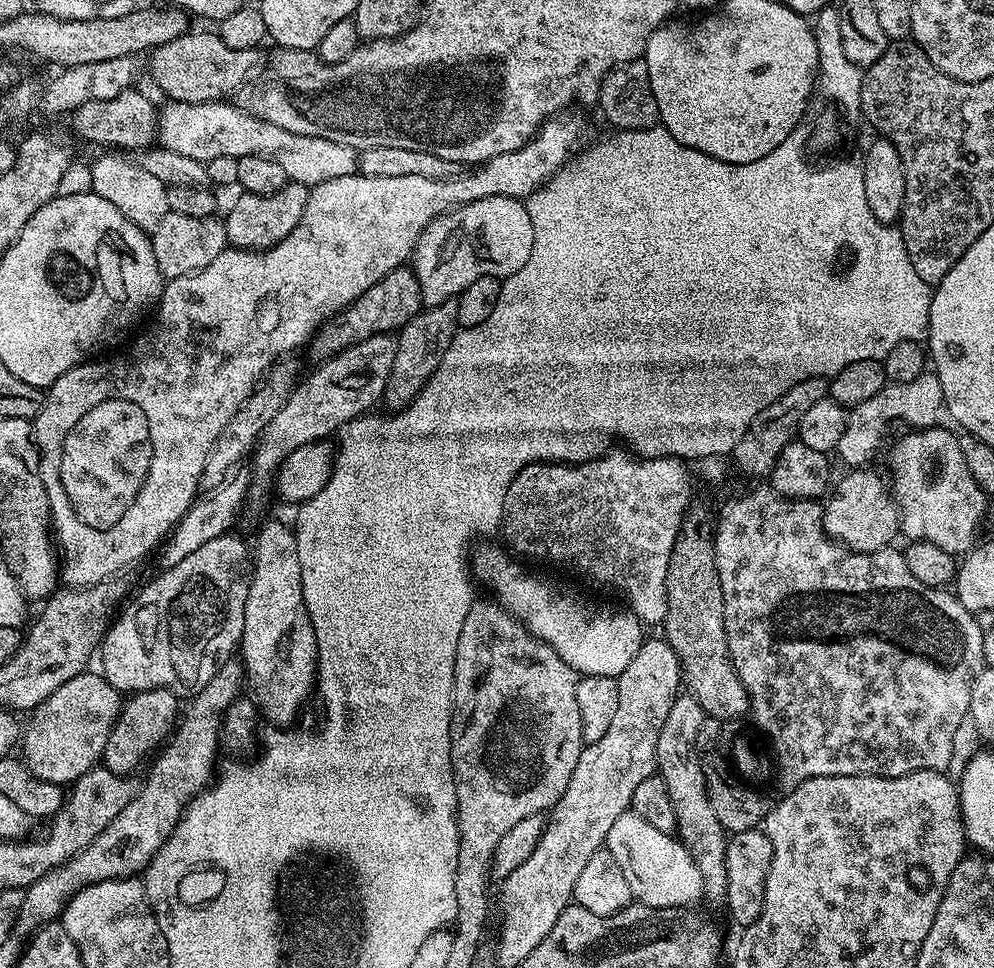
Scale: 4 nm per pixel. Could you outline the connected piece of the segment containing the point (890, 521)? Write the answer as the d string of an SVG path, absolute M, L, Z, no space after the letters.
M861 466L855 470L845 471L845 476L841 480L839 477L835 481L834 487L826 500L828 505L825 503L822 508L824 513L824 531L832 539L837 540L844 547L850 548L854 552L877 552L887 548L893 543L891 540L896 535L899 537L902 532L900 527L900 508L896 504L896 497L889 481L885 477L883 480L878 473L871 472L870 469L871 467Z

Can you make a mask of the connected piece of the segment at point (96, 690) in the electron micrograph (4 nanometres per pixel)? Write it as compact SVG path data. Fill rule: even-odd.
M86 670L70 678L70 682L58 686L58 690L54 690L54 694L50 694L50 698L46 698L46 702L37 706L31 713L32 721L26 724L22 732L24 763L39 780L54 782L61 786L75 784L78 778L82 778L82 774L86 774L91 768L101 763L106 742L110 738L110 730L120 717L121 707L122 693L114 686L110 686L110 682L99 671Z

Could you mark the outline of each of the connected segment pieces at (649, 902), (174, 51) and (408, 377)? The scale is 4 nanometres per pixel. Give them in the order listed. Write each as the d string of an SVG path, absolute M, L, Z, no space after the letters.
M634 811L624 812L622 818L610 826L606 851L618 866L622 866L622 874L626 874L626 882L630 882L632 895L641 904L651 908L685 910L705 899L704 879L692 861L688 847L680 843L673 833L650 826L646 818Z
M189 30L174 38L174 42L152 49L152 80L168 95L169 101L191 104L206 104L211 100L224 102L247 82L248 75L260 64L260 54L255 48L230 50L215 31Z
M458 299L447 300L441 304L425 307L417 316L410 318L406 326L396 336L394 366L390 378L386 378L386 390L382 397L389 409L399 410L414 402L416 395L426 386L426 382L438 370L450 342L454 342L458 331Z

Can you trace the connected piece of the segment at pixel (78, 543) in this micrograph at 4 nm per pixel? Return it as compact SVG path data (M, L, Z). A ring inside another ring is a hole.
M560 114L553 119L546 120L543 126L518 150L498 154L484 164L475 165L471 170L461 171L464 172L461 176L453 174L442 180L421 178L418 174L405 174L403 178L370 178L359 174L346 178L330 178L330 182L311 185L306 210L302 210L302 218L298 222L298 226L294 226L294 230L290 230L290 234L286 234L286 238L282 238L282 242L263 250L229 246L224 249L222 254L218 254L218 258L214 258L214 262L210 262L210 266L186 274L182 278L167 281L164 285L164 292L159 298L158 307L155 309L155 312L157 311L156 321L145 330L144 336L138 337L133 342L132 349L122 353L121 356L112 356L109 360L93 359L91 362L85 362L66 370L52 383L51 388L47 389L44 404L34 418L34 439L36 447L40 449L40 473L52 511L52 531L55 543L62 553L63 583L73 588L89 588L92 584L103 584L116 578L123 568L128 568L131 564L146 559L152 551L153 555L164 544L166 537L176 527L176 523L183 518L186 510L201 491L202 466L206 466L206 454L210 454L218 434L222 434L222 426L226 426L226 422L230 422L230 418L234 418L234 410L238 410L238 406L242 406L242 402L246 402L246 398L250 398L250 394L256 389L257 384L264 379L265 372L277 360L295 353L292 351L302 347L303 344L305 347L316 335L321 325L333 319L337 314L343 313L348 305L354 303L362 294L366 294L366 290L370 290L370 286L374 286L379 280L386 278L386 274L390 274L390 270L407 265L422 230L426 230L426 226L434 218L444 215L445 212L451 212L452 209L458 208L462 204L478 202L478 198L490 198L491 196L527 198L533 196L554 173L559 172L565 164L569 163L570 157L577 151L575 148L579 140L579 122L571 120L568 114ZM72 510L92 510L92 512L96 510L98 520L106 518L112 522L110 522L110 526L104 526L102 532L94 532L94 530L88 530L80 522L82 520L80 514L74 514Z

